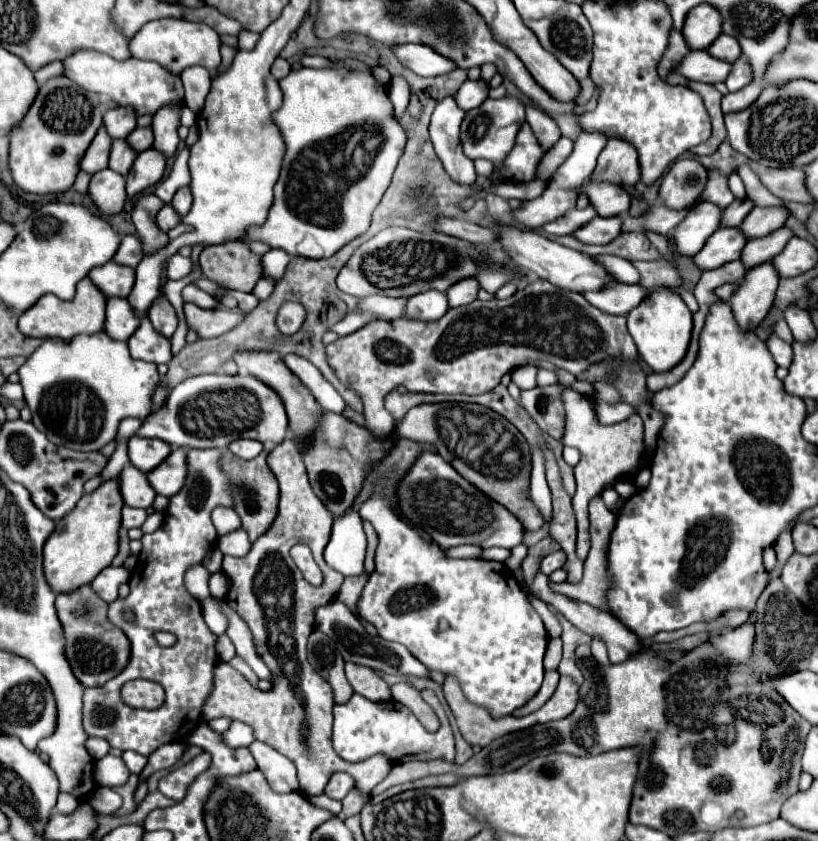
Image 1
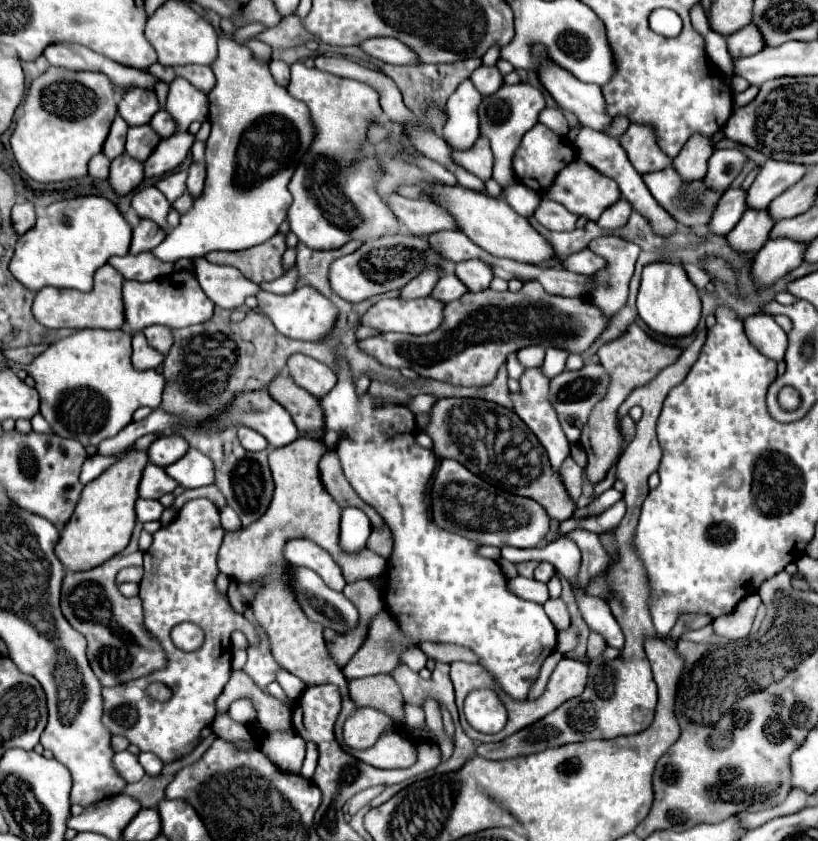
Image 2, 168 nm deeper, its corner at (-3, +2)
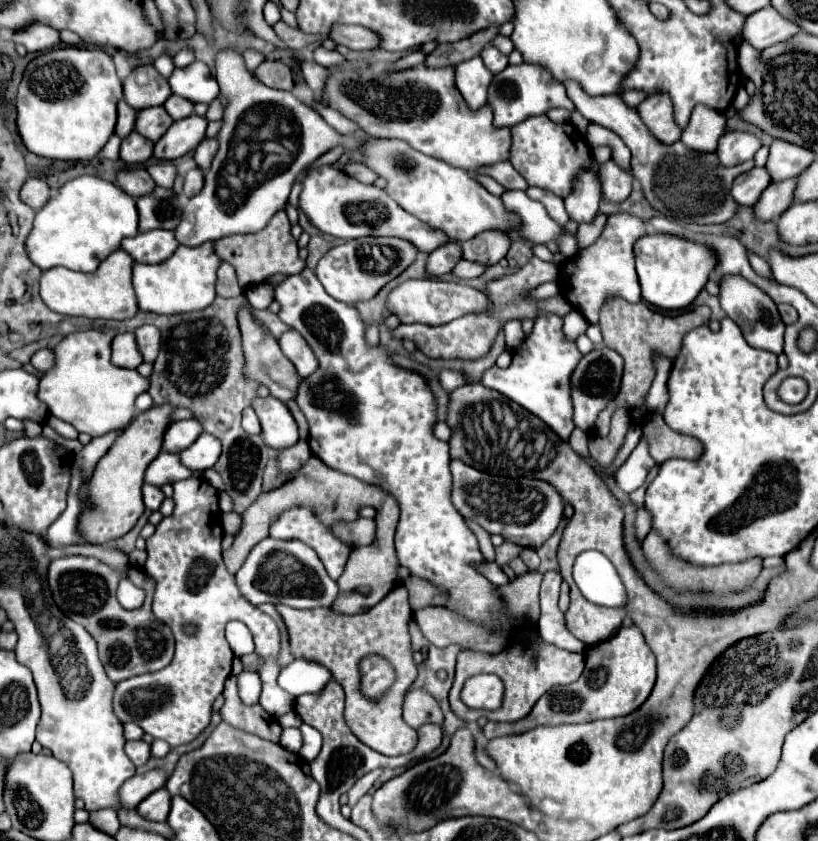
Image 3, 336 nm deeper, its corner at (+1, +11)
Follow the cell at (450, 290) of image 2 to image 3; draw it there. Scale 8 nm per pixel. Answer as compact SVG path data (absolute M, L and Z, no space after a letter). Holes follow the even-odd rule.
M460 260L452 272L454 272L458 278L476 278L476 276L480 276L484 270L486 270L484 264L470 262L470 260Z

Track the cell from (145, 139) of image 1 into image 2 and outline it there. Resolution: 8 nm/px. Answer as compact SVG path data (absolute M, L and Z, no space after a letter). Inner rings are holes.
M160 109L154 117L152 117L152 121L150 121L150 127L164 139L164 137L170 137L174 131L176 131L176 125L174 125L174 121L170 119L170 115L164 111L164 109Z

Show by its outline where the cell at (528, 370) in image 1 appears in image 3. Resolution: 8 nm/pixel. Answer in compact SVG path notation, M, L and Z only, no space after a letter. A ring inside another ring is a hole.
M572 310L564 316L564 334L572 340L576 340L580 334L584 334L588 328L588 322L586 318L578 312L578 310Z

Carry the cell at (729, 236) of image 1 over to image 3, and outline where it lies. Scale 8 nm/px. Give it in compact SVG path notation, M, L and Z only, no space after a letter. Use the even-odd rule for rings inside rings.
M796 178L782 180L782 182L772 182L760 196L760 200L754 204L756 216L764 222L778 218L790 204L794 202L794 188L796 188Z

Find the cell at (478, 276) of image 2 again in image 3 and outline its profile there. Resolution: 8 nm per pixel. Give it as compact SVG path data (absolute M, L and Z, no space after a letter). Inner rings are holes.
M480 232L478 236L462 242L464 258L472 262L480 262L484 266L492 266L498 260L502 260L512 244L512 238L508 232Z

